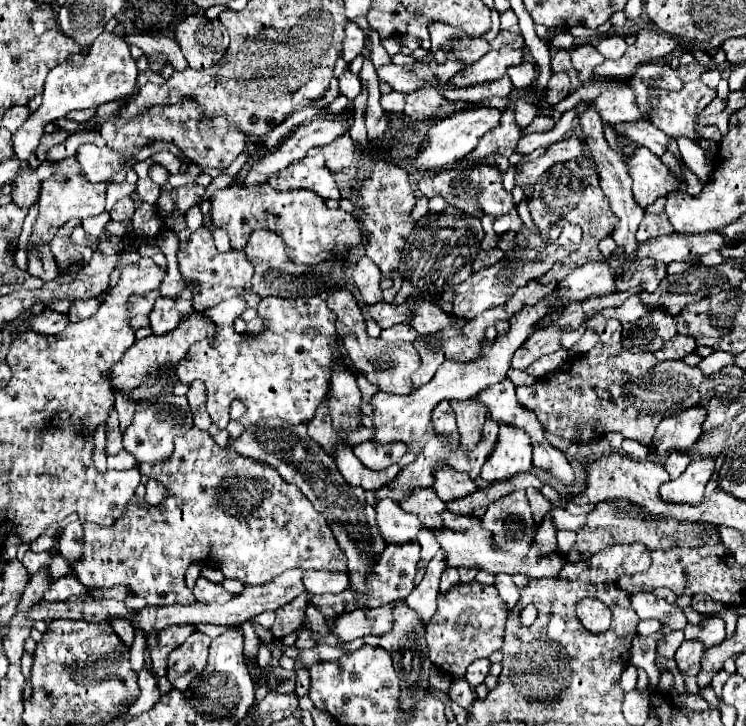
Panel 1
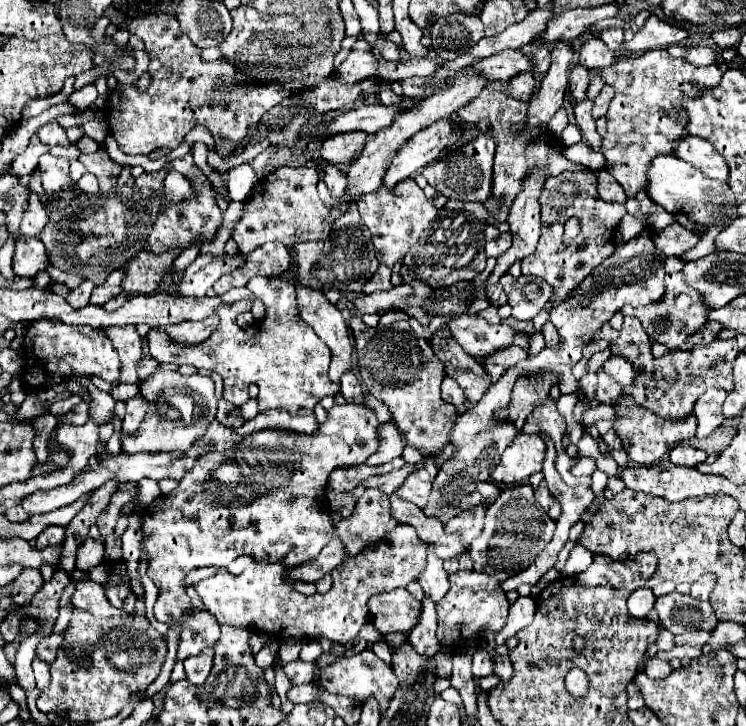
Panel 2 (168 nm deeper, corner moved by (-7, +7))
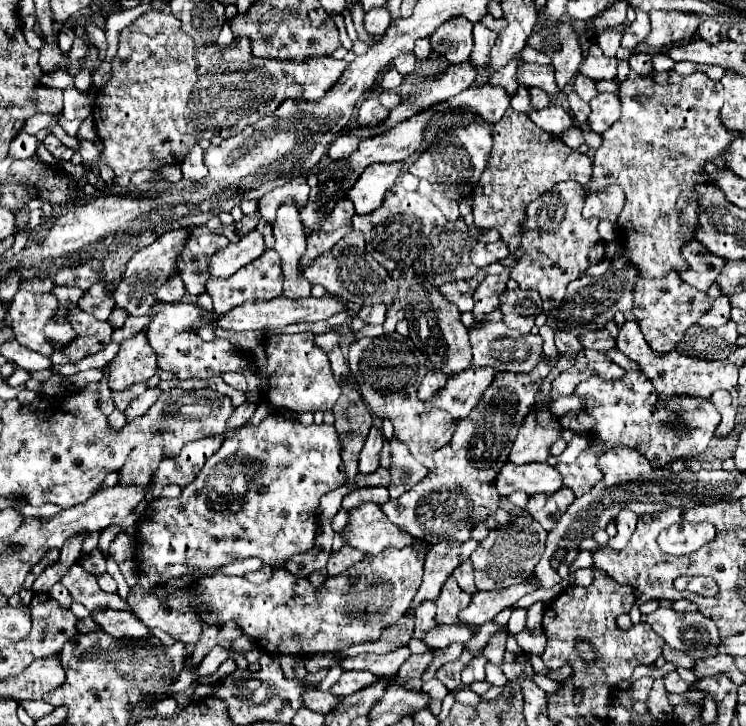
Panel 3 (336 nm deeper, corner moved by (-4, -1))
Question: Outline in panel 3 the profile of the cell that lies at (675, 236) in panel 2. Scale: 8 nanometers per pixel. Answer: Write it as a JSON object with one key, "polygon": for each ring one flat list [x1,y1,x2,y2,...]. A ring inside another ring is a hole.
{"polygon":[[690,241,682,247,682,255,688,263,680,275,688,285,694,285,698,291,708,291,724,267,724,259,710,253,702,243]]}

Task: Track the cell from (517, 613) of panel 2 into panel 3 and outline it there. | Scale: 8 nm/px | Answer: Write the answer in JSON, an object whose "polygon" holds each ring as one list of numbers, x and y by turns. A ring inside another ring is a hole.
{"polygon":[[486,663,486,681,500,687,500,685,506,685,506,677,504,673,500,671,500,667,496,667,494,663]]}

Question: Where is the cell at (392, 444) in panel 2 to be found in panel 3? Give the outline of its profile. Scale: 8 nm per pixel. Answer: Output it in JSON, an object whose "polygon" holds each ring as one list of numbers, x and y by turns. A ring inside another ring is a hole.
{"polygon":[[372,427,368,437,366,437,366,443,360,451,360,457,358,457,358,471,368,475,368,473,374,473,378,467,380,467,380,451,382,451,382,445,384,445,384,435,380,429]]}

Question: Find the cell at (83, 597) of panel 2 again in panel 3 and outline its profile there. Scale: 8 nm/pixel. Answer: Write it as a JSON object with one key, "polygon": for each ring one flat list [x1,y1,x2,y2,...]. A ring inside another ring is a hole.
{"polygon":[[102,609,100,613,92,615,92,621,114,637,132,637,132,639,150,637,150,631,146,629,146,625,142,625,140,619,132,617,126,611]]}

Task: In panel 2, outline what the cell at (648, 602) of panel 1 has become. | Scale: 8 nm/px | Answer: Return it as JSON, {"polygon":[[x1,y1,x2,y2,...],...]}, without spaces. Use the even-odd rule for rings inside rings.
{"polygon":[[677,591,659,597,655,601,655,611,659,615,659,623,673,635,693,629,715,631,717,627,717,617,709,601,697,603,697,599,693,599,691,595,681,595]]}

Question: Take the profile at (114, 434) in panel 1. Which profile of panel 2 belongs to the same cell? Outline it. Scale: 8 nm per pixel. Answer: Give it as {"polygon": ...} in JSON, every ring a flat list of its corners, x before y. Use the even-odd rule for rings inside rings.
{"polygon":[[137,393,135,397,131,397,127,401,127,413,125,413,125,419,123,419,125,435,131,435,139,427,145,413,147,413,147,401,145,401,145,397,141,393]]}

